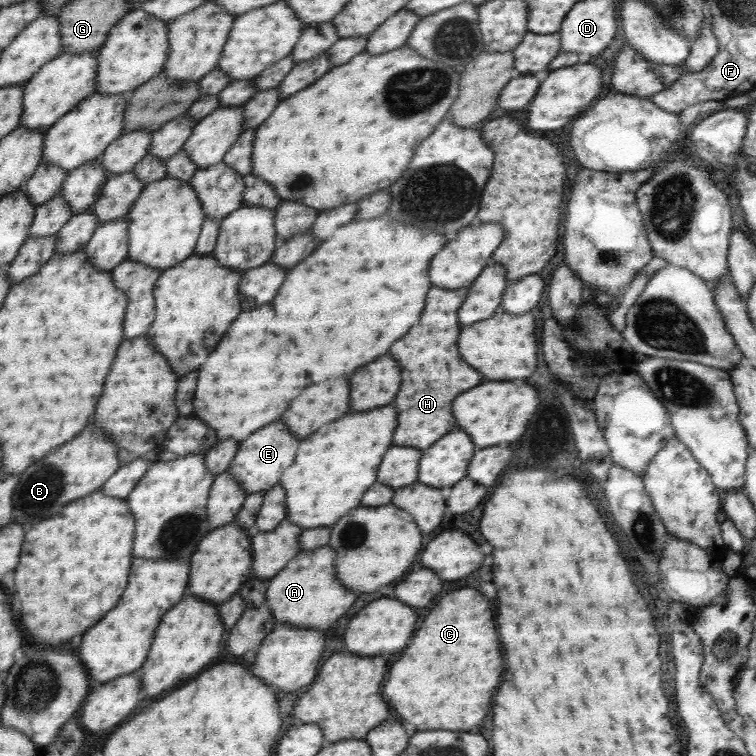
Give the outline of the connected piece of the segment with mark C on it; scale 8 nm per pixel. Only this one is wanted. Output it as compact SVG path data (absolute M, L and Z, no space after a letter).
M462 588L438 600L438 604L428 612L422 626L414 632L410 646L406 646L400 660L390 666L382 692L388 704L400 712L398 716L416 730L452 730L476 734L492 708L492 696L500 684L502 672L504 664L500 658L498 634L490 604L474 588Z

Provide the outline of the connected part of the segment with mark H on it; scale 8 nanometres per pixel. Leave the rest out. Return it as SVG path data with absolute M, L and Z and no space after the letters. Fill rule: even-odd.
M430 288L420 322L412 326L412 330L404 334L404 338L400 338L396 346L392 344L390 348L390 356L402 368L402 386L394 398L394 406L398 410L398 428L394 430L392 439L394 446L412 446L421 451L430 448L439 438L451 431L454 418L450 412L450 404L456 394L462 394L478 386L480 382L480 374L476 374L476 370L472 370L460 360L456 346L460 332L456 314L467 294L468 288Z

